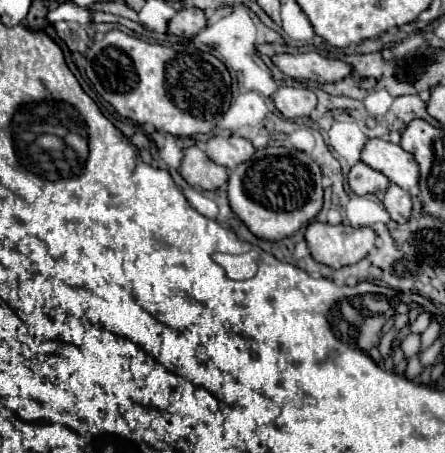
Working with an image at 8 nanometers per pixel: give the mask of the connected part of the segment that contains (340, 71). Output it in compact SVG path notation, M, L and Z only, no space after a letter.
M314 51L310 53L278 53L272 55L272 63L288 77L300 81L316 81L316 83L330 83L350 75L350 67L344 61L322 57Z

